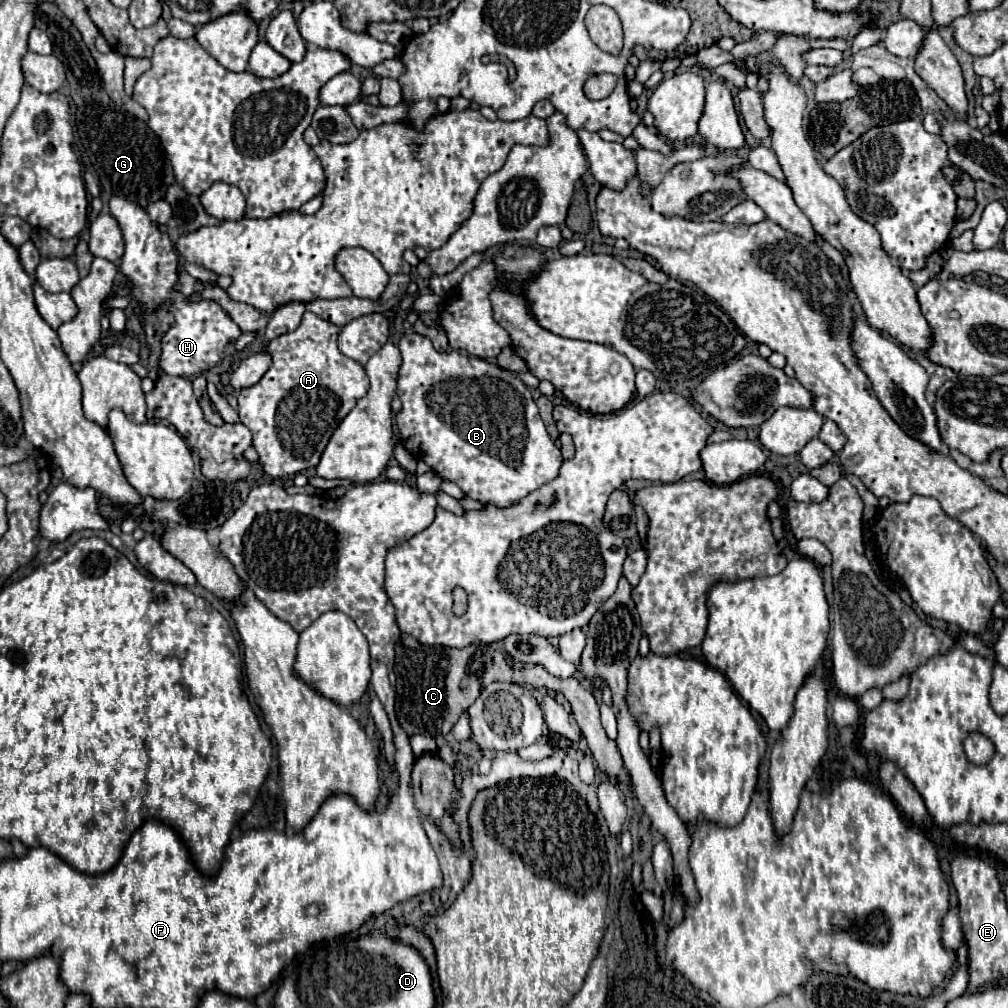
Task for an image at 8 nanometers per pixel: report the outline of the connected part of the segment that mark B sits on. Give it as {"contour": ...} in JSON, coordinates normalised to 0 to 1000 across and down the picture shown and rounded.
{"contour":[[[405,331],[405,333],[399,333],[397,337],[397,349],[399,349],[399,361],[397,361],[397,369],[395,369],[395,393],[399,397],[399,407],[393,411],[393,423],[397,427],[397,435],[401,437],[401,442],[405,446],[409,446],[413,450],[413,444],[419,452],[419,456],[429,464],[433,466],[433,470],[437,470],[440,476],[446,476],[450,480],[454,480],[462,492],[478,498],[478,500],[492,500],[494,504],[504,504],[504,502],[510,502],[514,500],[520,492],[524,492],[526,488],[534,486],[536,482],[540,482],[542,478],[550,476],[554,472],[554,466],[558,462],[558,450],[556,450],[556,444],[552,444],[552,440],[546,437],[542,425],[540,425],[540,419],[538,415],[534,413],[534,405],[528,397],[528,391],[526,387],[522,385],[520,379],[516,379],[508,369],[484,359],[484,357],[478,357],[478,355],[468,355],[464,351],[456,351],[456,349],[433,349],[429,339],[423,335],[423,333],[417,333],[417,331]]]}

